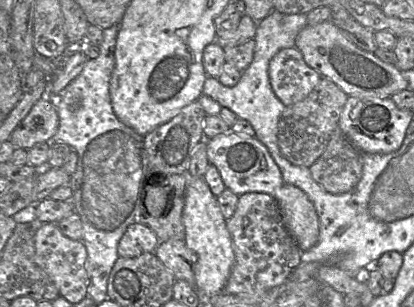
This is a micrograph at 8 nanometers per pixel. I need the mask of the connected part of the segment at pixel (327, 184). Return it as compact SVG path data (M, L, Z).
M337 127L318 160L310 166L313 179L323 190L334 195L351 191L363 171L363 152L356 148Z

